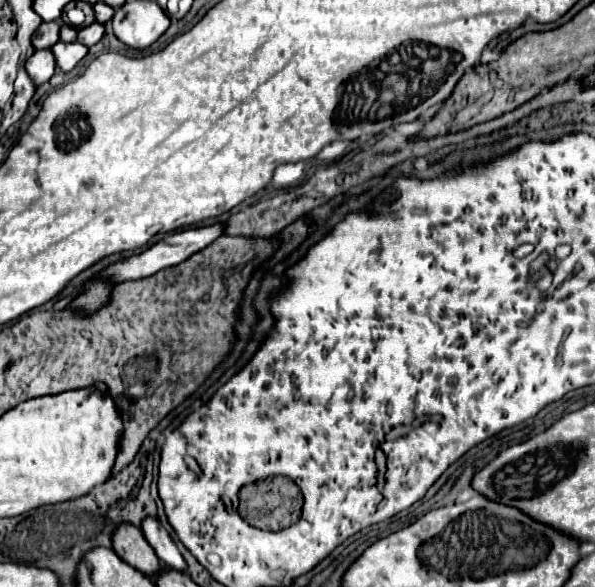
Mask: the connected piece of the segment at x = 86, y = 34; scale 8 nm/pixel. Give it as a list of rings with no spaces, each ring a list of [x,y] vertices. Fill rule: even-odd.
[[[95,21],[93,25],[87,25],[87,27],[79,29],[79,39],[77,41],[83,43],[83,45],[87,45],[87,47],[91,47],[91,45],[99,43],[101,37],[103,37],[103,25]]]

